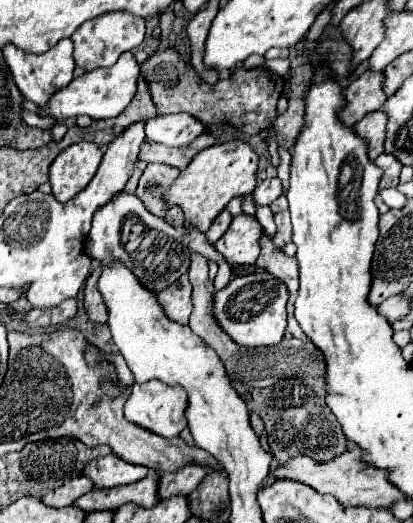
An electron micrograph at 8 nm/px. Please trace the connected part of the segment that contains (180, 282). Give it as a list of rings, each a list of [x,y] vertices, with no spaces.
[[[181,275],[177,279],[177,283],[163,289],[157,297],[169,319],[173,319],[175,323],[181,323],[181,325],[189,323],[193,303],[191,303],[191,283],[189,283],[187,275]]]

